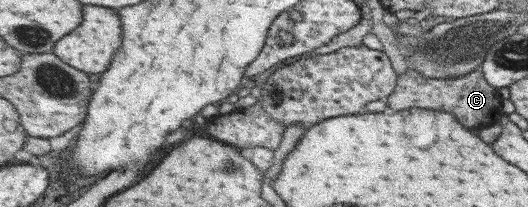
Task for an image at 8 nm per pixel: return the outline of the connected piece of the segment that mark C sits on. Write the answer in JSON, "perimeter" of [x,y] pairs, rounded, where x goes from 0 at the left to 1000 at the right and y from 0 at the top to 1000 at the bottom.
{"perimeter":[[[790,333],[771,343],[759,362],[750,440],[733,473],[735,502],[748,527],[847,527],[850,546],[866,546],[862,565],[881,614],[926,614],[938,594],[949,594],[955,560],[953,478],[941,425],[934,420],[917,367],[911,333],[867,372],[805,372],[805,353],[790,348]]]}

